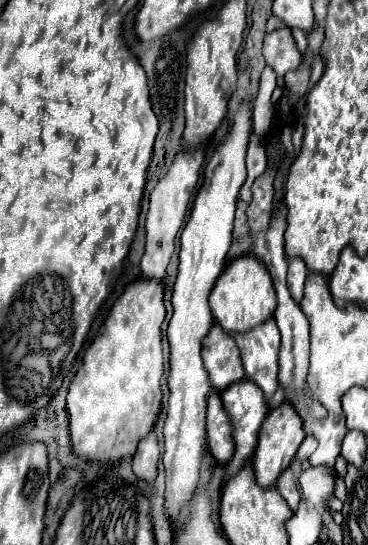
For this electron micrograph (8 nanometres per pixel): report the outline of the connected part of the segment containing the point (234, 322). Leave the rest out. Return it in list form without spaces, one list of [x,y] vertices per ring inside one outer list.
[[[242,255],[234,259],[224,269],[222,277],[216,281],[216,287],[210,293],[210,307],[216,323],[228,335],[246,333],[256,325],[262,325],[264,321],[272,319],[276,309],[276,291],[266,265],[254,255]]]

